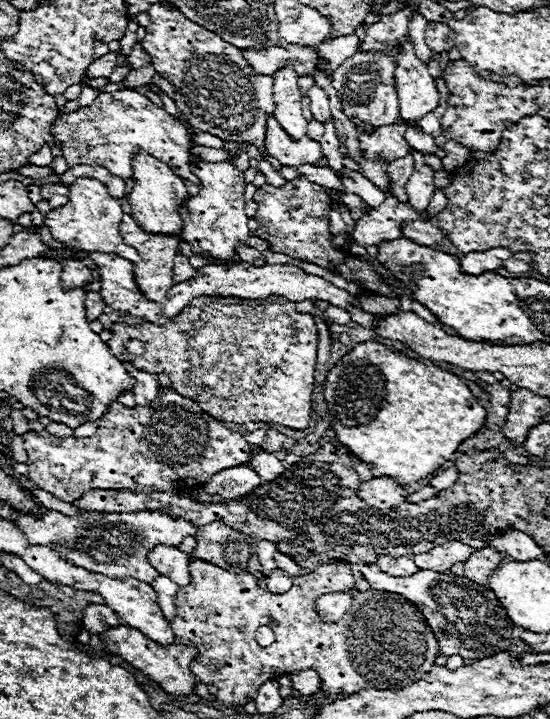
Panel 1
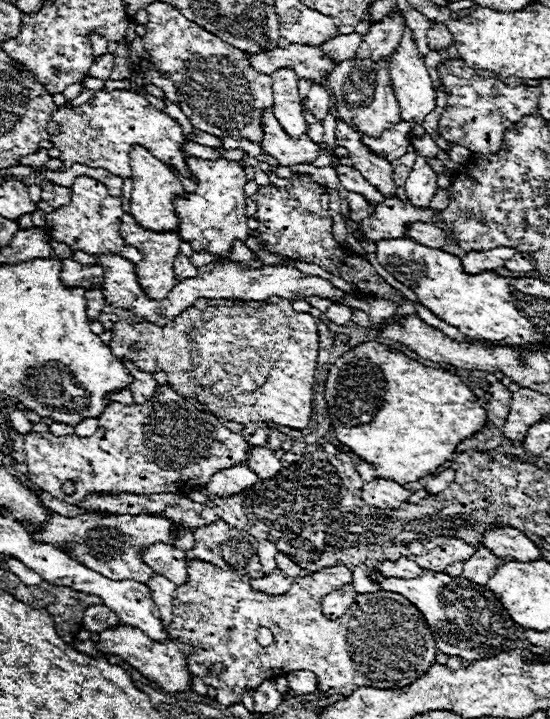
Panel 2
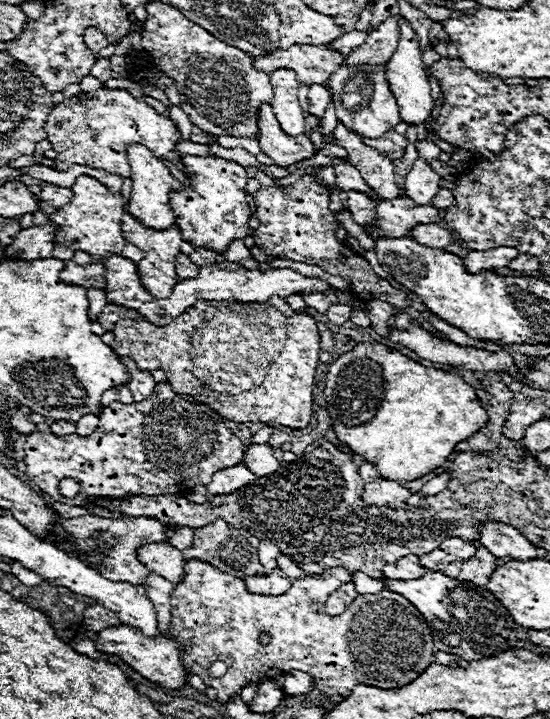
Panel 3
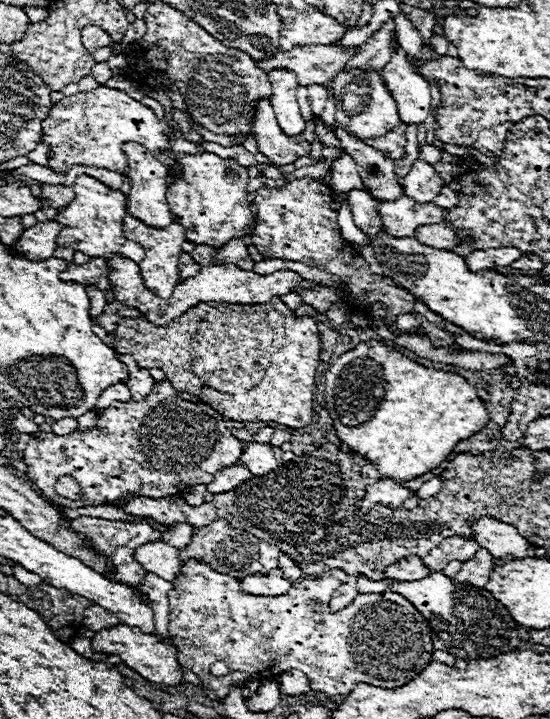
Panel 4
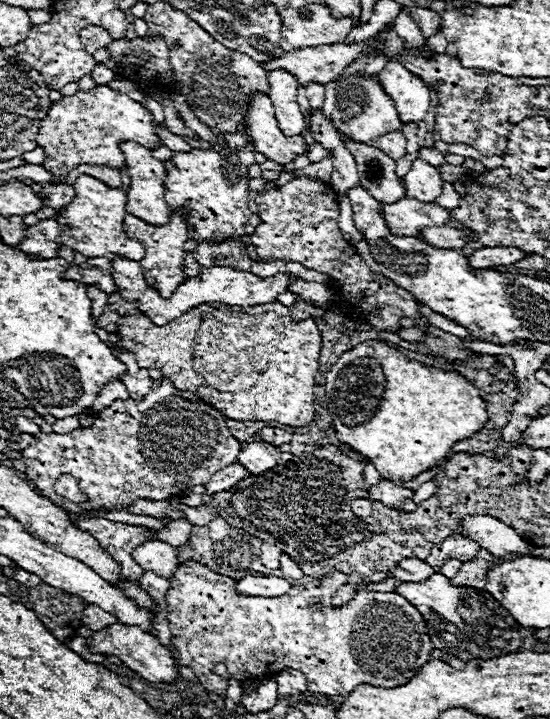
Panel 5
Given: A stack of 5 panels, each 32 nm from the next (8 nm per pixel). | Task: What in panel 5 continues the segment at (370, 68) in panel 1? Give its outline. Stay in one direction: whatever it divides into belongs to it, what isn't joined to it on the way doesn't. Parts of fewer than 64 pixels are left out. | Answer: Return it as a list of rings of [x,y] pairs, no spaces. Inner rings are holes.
[[[376,78],[338,80],[336,108],[332,112],[332,120],[334,120],[334,126],[338,132],[342,132],[352,142],[362,142],[362,144],[368,144],[370,140],[384,136],[392,130],[398,130],[402,126],[402,120],[398,118],[398,112],[396,112],[392,100],[384,94],[384,90]]]

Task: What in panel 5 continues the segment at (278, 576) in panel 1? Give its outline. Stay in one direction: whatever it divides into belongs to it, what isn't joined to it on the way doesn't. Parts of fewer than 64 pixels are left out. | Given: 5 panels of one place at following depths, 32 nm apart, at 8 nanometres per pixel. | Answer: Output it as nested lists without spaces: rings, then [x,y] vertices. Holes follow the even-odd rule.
[[[248,576],[244,580],[236,582],[238,594],[246,596],[282,596],[284,592],[290,590],[290,582],[278,576]]]

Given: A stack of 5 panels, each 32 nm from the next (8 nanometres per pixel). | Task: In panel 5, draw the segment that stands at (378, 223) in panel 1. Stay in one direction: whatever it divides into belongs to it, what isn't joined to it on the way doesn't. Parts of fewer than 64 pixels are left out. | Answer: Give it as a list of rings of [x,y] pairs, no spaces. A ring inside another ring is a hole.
[[[402,198],[394,204],[384,204],[384,218],[400,236],[416,236],[424,228],[444,226],[450,222],[450,212],[434,202],[416,202],[412,198]]]

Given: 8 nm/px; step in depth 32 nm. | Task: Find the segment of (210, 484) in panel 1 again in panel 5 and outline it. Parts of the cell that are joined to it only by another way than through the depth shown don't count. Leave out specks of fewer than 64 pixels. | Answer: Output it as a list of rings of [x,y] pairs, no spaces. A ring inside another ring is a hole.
[[[230,464],[230,466],[226,466],[226,468],[222,468],[222,470],[218,470],[216,474],[212,474],[212,482],[208,482],[206,484],[206,492],[208,494],[216,494],[216,492],[220,492],[220,490],[230,490],[236,482],[240,482],[240,478],[244,478],[244,476],[248,476],[250,472],[244,468],[244,466],[240,466],[240,464]]]

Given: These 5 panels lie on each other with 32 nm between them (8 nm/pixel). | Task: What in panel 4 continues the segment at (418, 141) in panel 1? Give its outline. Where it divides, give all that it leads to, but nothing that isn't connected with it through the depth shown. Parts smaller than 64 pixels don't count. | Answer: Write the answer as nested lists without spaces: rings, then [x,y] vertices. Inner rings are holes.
[[[428,144],[420,146],[420,154],[418,156],[424,158],[426,162],[432,162],[432,164],[436,164],[436,162],[442,160],[442,152],[436,146],[428,146]]]

